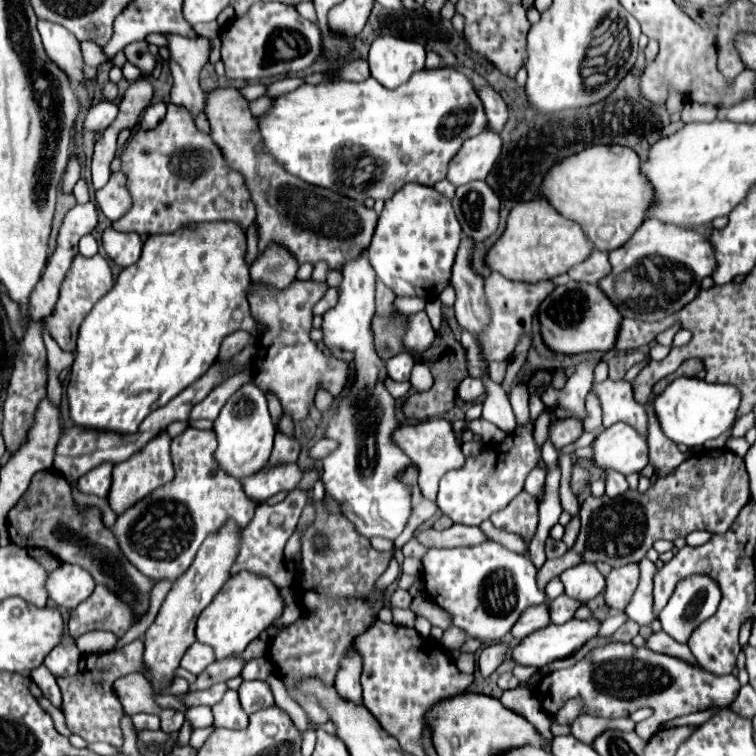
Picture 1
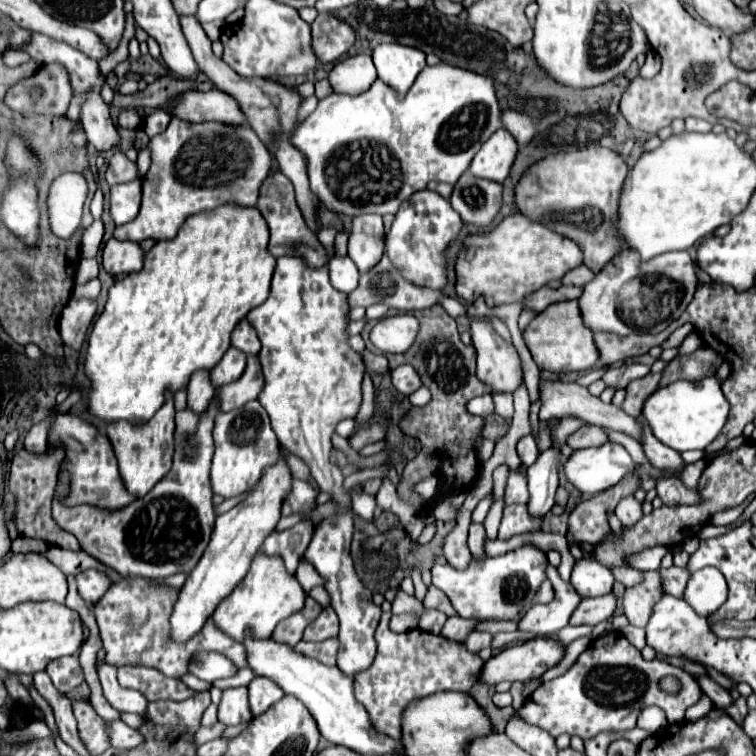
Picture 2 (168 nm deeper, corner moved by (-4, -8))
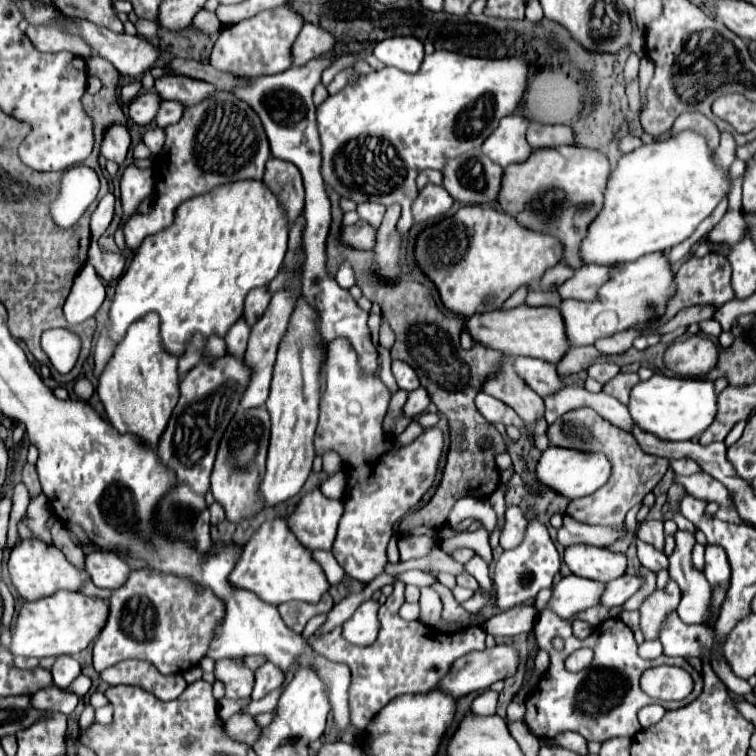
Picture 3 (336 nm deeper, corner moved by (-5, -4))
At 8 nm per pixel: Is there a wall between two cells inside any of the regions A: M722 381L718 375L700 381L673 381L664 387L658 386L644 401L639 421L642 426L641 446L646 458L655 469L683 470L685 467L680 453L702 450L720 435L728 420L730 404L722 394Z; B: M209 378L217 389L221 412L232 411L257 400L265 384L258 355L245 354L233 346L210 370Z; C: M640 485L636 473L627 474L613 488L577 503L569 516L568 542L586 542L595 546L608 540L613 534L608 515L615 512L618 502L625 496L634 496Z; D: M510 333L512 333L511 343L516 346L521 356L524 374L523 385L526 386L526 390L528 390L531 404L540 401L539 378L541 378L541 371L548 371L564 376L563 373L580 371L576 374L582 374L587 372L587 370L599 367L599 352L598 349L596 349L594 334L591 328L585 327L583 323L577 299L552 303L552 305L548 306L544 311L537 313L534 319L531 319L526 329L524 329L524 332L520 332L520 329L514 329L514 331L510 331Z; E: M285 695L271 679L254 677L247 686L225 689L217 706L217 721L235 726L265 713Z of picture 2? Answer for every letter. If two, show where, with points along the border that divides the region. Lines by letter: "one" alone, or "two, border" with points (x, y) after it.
A: two, border (641, 418), (662, 443), (679, 453)
B: two, border (247, 354), (246, 364), (240, 376), (217, 389)
C: one
D: two, border (522, 332), (523, 343), (529, 351), (531, 358), (541, 370)
E: two, border (247, 686), (249, 709), (253, 716)

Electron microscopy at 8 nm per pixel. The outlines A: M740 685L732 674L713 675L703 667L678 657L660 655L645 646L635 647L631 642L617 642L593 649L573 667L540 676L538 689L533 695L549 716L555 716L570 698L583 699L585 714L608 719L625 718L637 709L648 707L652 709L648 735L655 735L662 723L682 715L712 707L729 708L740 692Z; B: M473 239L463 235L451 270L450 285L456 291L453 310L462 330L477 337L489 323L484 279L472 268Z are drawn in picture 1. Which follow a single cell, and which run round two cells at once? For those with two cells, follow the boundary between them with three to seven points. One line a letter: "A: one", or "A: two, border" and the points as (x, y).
A: one
B: one

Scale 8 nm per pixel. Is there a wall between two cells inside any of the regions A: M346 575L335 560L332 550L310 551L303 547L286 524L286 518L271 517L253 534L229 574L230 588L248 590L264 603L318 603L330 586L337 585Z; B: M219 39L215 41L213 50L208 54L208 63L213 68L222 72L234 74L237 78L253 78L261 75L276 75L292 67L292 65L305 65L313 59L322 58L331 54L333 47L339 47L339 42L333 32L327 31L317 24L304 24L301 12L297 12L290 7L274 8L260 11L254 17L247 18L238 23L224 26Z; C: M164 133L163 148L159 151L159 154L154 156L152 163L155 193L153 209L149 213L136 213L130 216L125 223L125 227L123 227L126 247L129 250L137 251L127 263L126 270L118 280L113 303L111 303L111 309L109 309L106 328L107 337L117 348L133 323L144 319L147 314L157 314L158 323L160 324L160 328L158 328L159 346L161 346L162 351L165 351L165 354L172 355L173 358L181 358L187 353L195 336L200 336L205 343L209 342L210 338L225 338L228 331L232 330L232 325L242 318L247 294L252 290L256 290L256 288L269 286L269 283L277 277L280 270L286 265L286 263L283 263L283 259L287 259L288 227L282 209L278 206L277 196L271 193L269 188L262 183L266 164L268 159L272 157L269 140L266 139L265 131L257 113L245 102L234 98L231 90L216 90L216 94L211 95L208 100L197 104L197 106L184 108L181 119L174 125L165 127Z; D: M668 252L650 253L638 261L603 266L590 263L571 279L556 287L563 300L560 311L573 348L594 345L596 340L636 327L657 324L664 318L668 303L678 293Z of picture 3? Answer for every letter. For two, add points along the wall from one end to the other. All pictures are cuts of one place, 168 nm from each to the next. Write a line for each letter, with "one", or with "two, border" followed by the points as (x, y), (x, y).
A: two, border (312, 551), (311, 557), (320, 566), (330, 585)
B: two, border (304, 24), (292, 45), (291, 53), (294, 64)
C: two, border (261, 182), (228, 182), (187, 198), (176, 209), (172, 223), (146, 237), (137, 250)
D: two, border (609, 267), (608, 278), (597, 289), (593, 299), (578, 300), (570, 297), (563, 300)

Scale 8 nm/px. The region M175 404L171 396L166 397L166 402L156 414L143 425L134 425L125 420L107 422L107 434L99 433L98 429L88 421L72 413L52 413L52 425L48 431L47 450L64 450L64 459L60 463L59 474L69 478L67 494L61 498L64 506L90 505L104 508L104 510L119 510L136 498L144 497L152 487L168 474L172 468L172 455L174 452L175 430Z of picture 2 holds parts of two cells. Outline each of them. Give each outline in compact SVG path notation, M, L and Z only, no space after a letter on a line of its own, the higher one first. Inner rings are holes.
M168 396L163 407L143 425L134 425L125 420L107 422L107 437L114 448L120 476L126 489L136 498L147 495L172 468L176 412L174 399Z
M52 413L52 425L48 431L47 450L64 450L64 459L60 463L59 474L69 478L67 494L61 498L64 506L90 505L104 510L119 510L136 500L130 493L120 476L114 448L107 434L99 433L98 429L88 421L72 413Z

